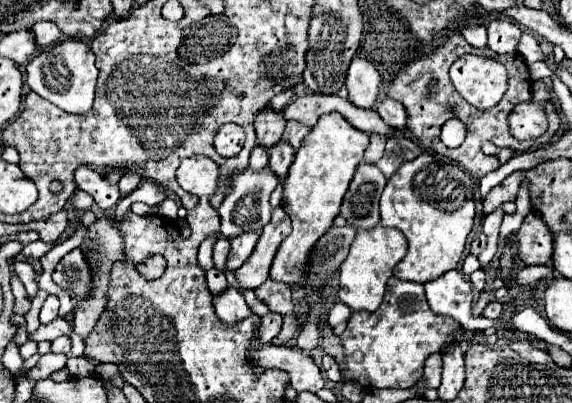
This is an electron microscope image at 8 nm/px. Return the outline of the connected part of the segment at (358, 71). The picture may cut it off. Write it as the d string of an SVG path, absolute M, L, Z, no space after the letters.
M353 58L347 70L345 88L349 92L349 100L359 108L373 108L379 94L381 76L369 60Z

